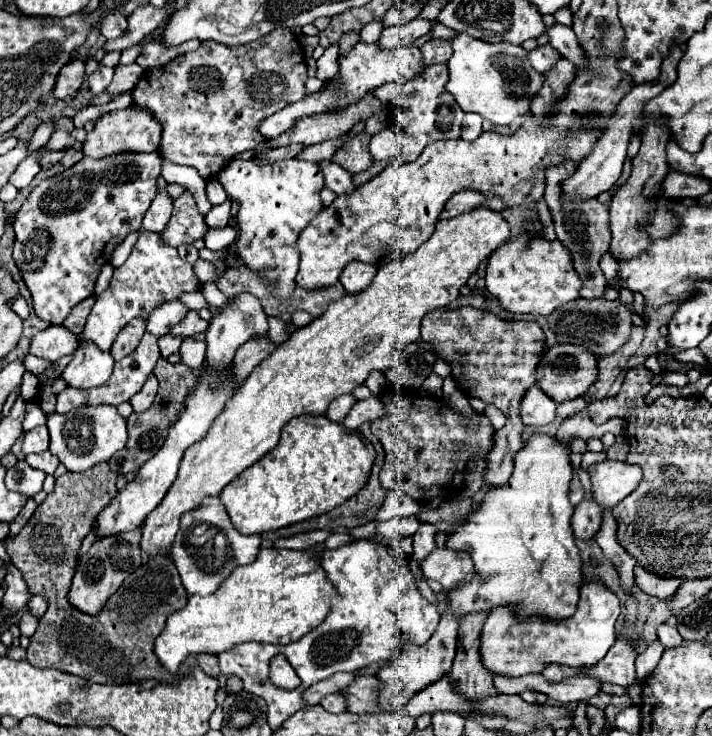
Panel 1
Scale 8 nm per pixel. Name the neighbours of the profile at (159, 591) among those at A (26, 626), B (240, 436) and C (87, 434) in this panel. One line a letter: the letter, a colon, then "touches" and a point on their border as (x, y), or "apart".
A: touches (37, 627)
B: touches (157, 555)
C: touches (86, 469)

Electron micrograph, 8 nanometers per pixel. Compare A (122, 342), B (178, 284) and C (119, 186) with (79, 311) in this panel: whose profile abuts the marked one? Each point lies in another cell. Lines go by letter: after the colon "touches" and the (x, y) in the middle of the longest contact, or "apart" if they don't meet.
A: apart
B: touches (87, 317)
C: touches (74, 306)

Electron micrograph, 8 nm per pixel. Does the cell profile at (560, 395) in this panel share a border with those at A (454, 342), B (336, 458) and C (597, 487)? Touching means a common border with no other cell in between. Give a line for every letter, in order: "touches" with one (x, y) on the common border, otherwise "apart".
A: touches (537, 366)
B: apart
C: apart

